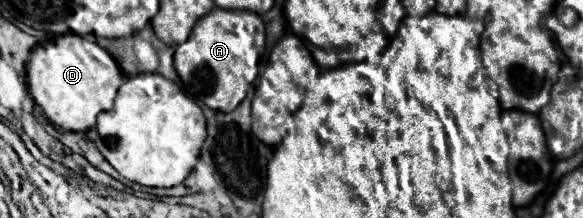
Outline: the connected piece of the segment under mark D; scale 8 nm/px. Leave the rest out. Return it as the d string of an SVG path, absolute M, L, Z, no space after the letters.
M71 32L51 36L35 46L26 65L26 78L29 92L43 108L45 116L57 128L73 132L87 132L89 128L95 128L97 114L113 108L115 94L125 80L115 60L101 46L92 39Z

